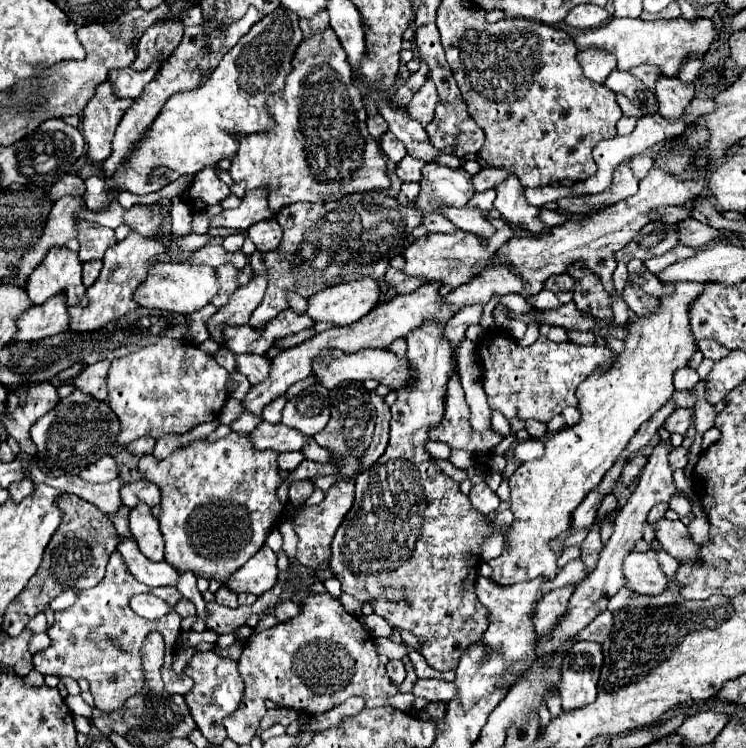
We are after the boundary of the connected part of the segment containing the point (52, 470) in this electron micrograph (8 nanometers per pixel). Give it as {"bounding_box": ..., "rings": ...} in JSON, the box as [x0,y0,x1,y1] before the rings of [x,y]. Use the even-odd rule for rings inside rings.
{"bounding_box":[30,389,154,477],"rings":[[[74,389],[72,395],[58,401],[54,409],[42,415],[30,429],[32,443],[36,445],[36,465],[44,469],[52,477],[60,475],[78,475],[90,463],[102,459],[104,455],[112,455],[116,449],[124,449],[130,455],[144,455],[154,451],[154,439],[142,437],[124,447],[116,445],[116,437],[120,433],[120,421],[116,413],[110,409],[108,401],[98,401],[96,397]]]}

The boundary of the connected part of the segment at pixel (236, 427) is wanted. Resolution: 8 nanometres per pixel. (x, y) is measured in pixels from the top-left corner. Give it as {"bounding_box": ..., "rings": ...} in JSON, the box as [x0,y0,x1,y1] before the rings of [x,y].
{"bounding_box":[230,411,262,433],"rings":[[[248,411],[248,413],[242,413],[242,415],[240,415],[240,419],[238,419],[238,421],[234,421],[230,427],[232,427],[232,431],[246,433],[246,431],[256,429],[256,425],[258,425],[258,423],[262,423],[262,417],[260,417],[260,415],[256,417],[256,413]]]}

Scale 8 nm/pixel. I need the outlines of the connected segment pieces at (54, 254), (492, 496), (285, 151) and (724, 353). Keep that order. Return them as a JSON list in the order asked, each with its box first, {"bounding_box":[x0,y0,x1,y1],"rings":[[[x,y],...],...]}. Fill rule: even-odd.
[{"bounding_box":[26,245,86,305],"rings":[[[56,245],[26,279],[26,293],[36,305],[54,295],[66,295],[68,305],[84,305],[86,287],[82,285],[80,273],[82,263],[78,253]]]},{"bounding_box":[468,483,500,515],"rings":[[[478,483],[478,485],[474,485],[468,497],[470,497],[472,505],[474,505],[480,513],[484,513],[484,515],[496,511],[498,505],[500,505],[498,495],[496,495],[486,483]]]},{"bounding_box":[230,27,390,203],"rings":[[[328,27],[326,31],[304,39],[294,55],[292,73],[286,79],[284,93],[268,101],[268,111],[272,113],[274,127],[268,133],[256,133],[240,141],[238,153],[232,157],[230,177],[234,181],[246,181],[246,189],[266,187],[282,195],[288,203],[298,201],[340,201],[352,193],[368,193],[372,189],[390,189],[388,167],[382,157],[382,151],[374,137],[366,129],[366,109],[360,105],[360,93],[352,89],[352,73],[346,59],[346,53],[336,41],[336,33]]]},{"bounding_box":[698,339,730,361],"rings":[[[706,339],[698,341],[698,349],[704,353],[706,359],[712,359],[712,361],[720,361],[720,359],[728,357],[728,353],[730,353],[730,349],[718,345],[716,341],[706,341]]]}]

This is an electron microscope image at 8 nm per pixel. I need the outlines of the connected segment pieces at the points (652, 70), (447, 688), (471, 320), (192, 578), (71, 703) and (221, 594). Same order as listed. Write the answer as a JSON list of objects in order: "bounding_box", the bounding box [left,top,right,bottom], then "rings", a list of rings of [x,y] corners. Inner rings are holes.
[{"bounding_box":[630,65,662,95],"rings":[[[640,65],[640,67],[632,69],[630,73],[636,75],[636,77],[638,77],[638,79],[640,79],[640,81],[655,95],[656,81],[658,81],[658,77],[662,75],[660,69],[656,69],[656,65]]]},{"bounding_box":[412,679,456,703],"rings":[[[418,679],[412,693],[426,701],[444,701],[448,703],[456,693],[456,683],[448,683],[442,679]]]},{"bounding_box":[448,303,484,349],"rings":[[[482,303],[466,305],[466,307],[462,307],[462,309],[452,317],[452,321],[448,321],[448,339],[452,341],[452,347],[454,347],[454,349],[456,349],[456,345],[464,339],[464,331],[466,331],[470,325],[478,325],[478,323],[480,323],[480,319],[482,319],[482,309],[484,309]]]},{"bounding_box":[178,573,206,623],"rings":[[[180,573],[180,585],[178,585],[178,591],[182,593],[182,597],[190,599],[194,605],[196,605],[196,611],[198,611],[198,617],[206,623],[206,601],[202,599],[202,593],[198,591],[196,587],[196,575],[194,573]]]},{"bounding_box":[66,695,92,717],"rings":[[[68,695],[68,697],[66,697],[66,705],[70,707],[70,711],[72,711],[74,715],[82,715],[82,717],[90,717],[90,715],[92,715],[92,707],[86,705],[80,695],[78,695],[78,697]]]},{"bounding_box":[216,587,238,607],"rings":[[[220,587],[216,591],[216,603],[220,605],[226,605],[226,607],[236,607],[238,605],[238,595],[226,587]]]}]

